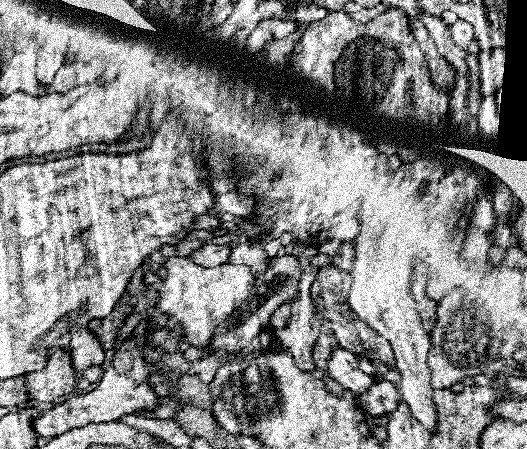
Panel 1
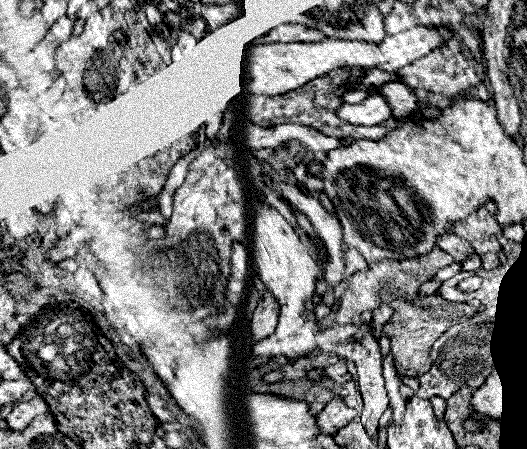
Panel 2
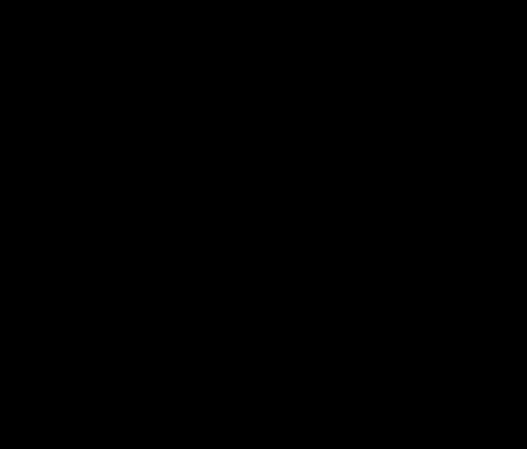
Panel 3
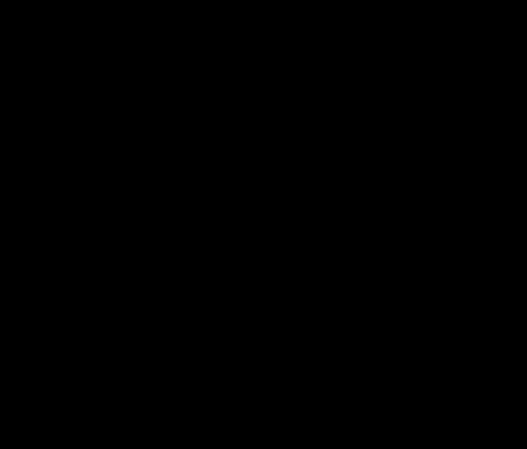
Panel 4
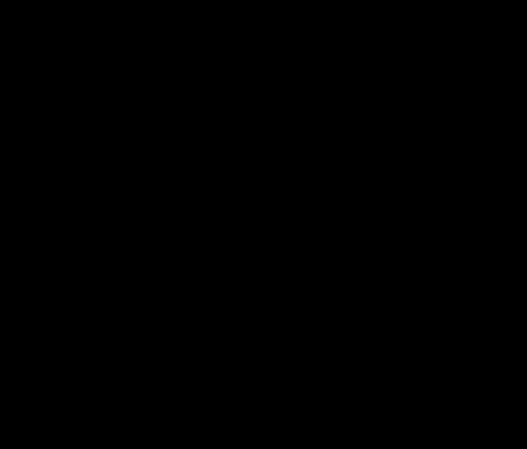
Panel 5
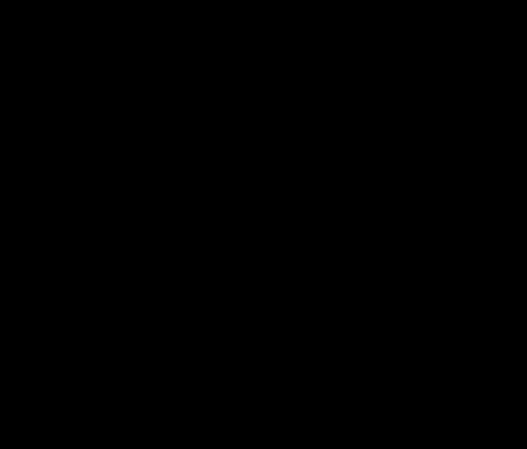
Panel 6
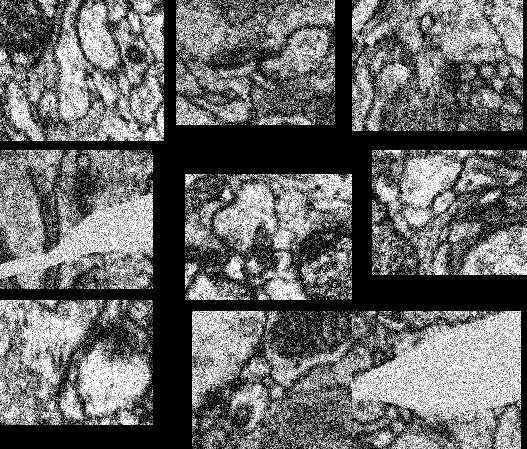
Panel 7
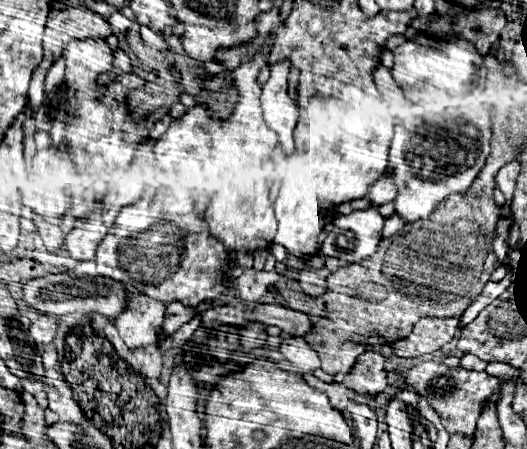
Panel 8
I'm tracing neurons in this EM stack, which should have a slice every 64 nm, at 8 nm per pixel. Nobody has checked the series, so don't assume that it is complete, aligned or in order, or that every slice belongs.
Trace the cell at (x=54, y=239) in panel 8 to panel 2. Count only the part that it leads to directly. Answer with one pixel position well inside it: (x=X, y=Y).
(x=68, y=213)

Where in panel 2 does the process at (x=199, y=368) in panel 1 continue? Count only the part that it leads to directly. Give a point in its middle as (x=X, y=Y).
(x=353, y=260)

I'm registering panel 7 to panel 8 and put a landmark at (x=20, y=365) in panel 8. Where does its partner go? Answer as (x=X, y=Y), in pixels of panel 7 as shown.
(x=257, y=267)

